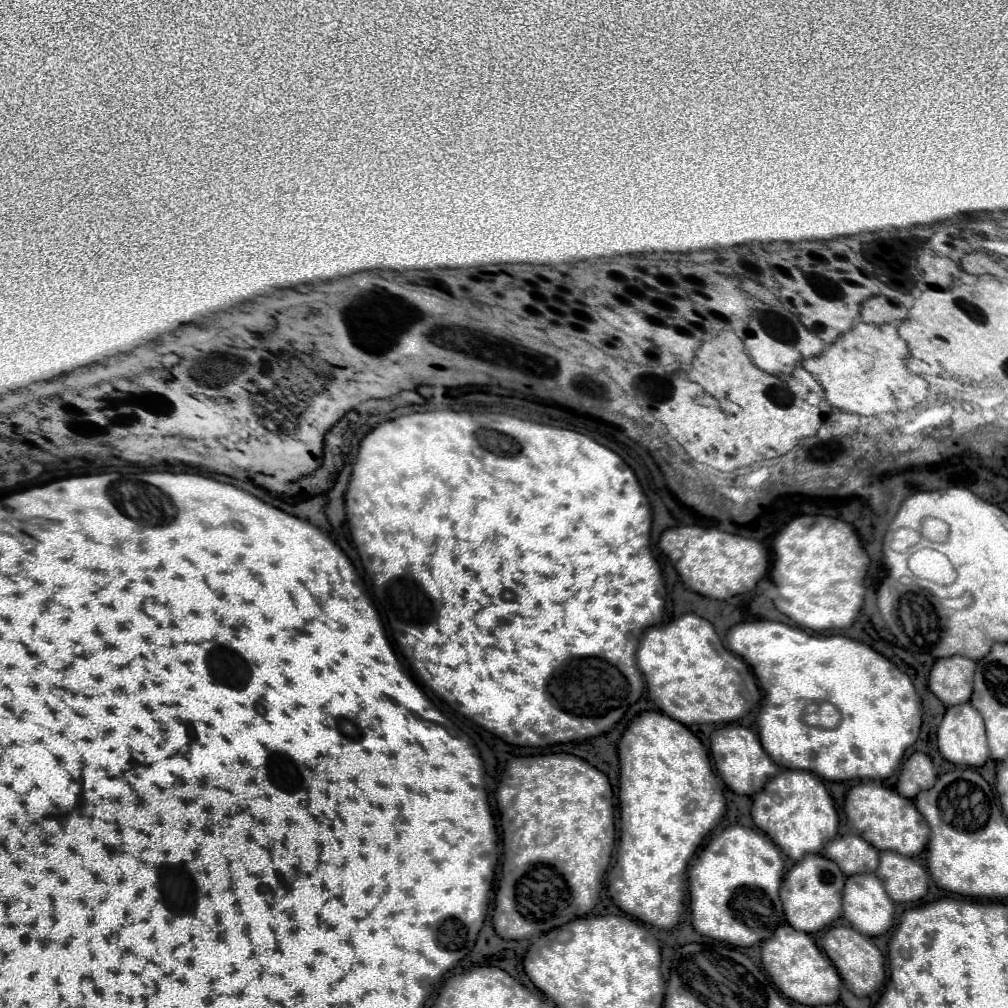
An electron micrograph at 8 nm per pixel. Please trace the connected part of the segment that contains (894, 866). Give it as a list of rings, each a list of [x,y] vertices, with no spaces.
[[[883,851],[875,875],[881,879],[887,895],[897,903],[909,903],[925,897],[929,875],[911,857],[897,851]]]

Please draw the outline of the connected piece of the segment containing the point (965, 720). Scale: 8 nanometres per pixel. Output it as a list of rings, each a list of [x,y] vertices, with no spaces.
[[[971,703],[947,709],[937,729],[937,747],[955,765],[981,767],[989,759],[983,717]]]

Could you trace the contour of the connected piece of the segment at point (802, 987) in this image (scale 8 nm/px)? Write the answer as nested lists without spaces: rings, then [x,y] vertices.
[[[789,923],[779,925],[773,935],[761,945],[761,963],[775,985],[781,989],[781,993],[791,1001],[811,1007],[839,1001],[841,977],[835,971],[831,959],[827,959],[827,955],[817,949],[813,939],[805,931],[793,929]]]

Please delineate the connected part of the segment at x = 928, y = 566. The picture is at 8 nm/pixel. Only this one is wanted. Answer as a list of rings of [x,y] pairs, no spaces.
[[[919,549],[911,555],[909,567],[917,577],[935,581],[939,585],[949,585],[955,581],[955,569],[951,563],[945,563],[943,553],[935,549]]]

